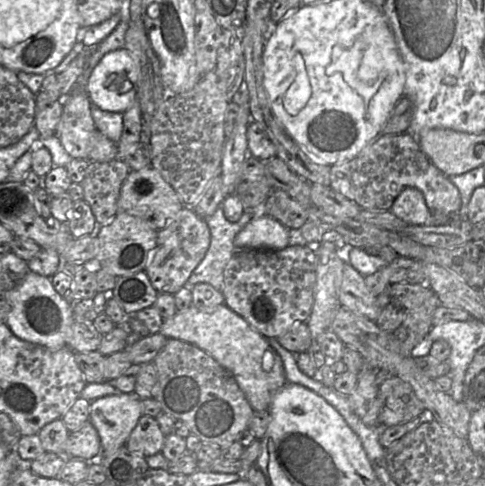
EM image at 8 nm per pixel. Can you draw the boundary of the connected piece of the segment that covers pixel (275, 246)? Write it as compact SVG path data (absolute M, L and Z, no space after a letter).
M264 215L253 218L235 236L236 249L282 250L289 246L290 229Z

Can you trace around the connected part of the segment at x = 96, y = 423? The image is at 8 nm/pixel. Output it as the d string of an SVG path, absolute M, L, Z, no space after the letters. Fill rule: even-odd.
M134 392L93 400L89 421L98 432L102 454L109 455L124 446L141 416L141 399Z

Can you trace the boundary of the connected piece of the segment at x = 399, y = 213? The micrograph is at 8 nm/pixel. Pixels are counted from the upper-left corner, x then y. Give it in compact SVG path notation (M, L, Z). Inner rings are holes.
M416 188L403 189L393 201L390 211L409 225L429 223L430 208L422 192Z

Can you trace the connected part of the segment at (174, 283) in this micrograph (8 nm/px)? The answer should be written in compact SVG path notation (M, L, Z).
M184 206L165 228L158 231L157 247L144 270L158 293L174 295L187 285L189 277L209 248L210 238L206 220L189 206Z

